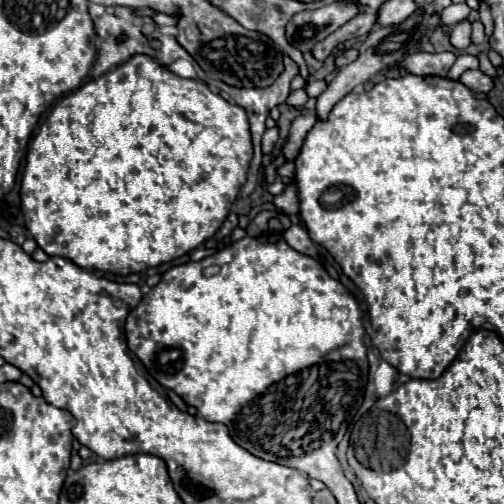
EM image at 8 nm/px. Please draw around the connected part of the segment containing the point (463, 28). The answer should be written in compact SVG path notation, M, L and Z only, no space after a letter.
M468 19L460 21L458 25L454 25L452 33L450 33L450 41L454 47L458 49L464 49L470 45L470 33L472 33L472 23Z

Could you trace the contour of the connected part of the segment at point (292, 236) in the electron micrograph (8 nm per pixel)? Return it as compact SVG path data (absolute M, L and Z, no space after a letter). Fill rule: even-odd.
M292 225L290 229L286 229L286 231L284 231L284 239L286 239L286 243L288 243L290 247L294 247L296 251L318 259L318 249L316 249L316 245L312 243L312 239L308 237L308 233L306 233L300 225Z

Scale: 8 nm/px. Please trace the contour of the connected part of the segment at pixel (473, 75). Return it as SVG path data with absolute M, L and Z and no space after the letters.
M474 69L474 71L464 71L462 75L460 75L460 81L464 83L464 85L468 85L468 89L472 89L474 93L490 93L492 89L494 89L494 81L486 75L486 73L482 73L480 69Z

